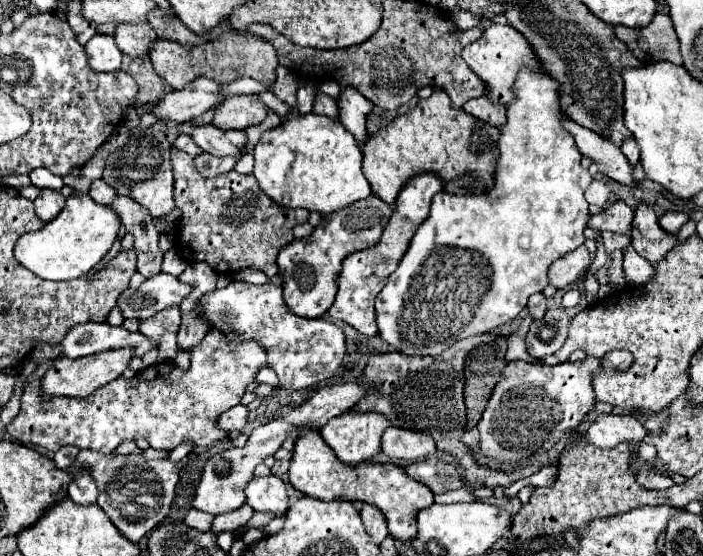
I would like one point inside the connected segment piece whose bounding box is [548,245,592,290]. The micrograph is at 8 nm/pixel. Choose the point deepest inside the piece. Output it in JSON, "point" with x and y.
{"point":[564,271]}

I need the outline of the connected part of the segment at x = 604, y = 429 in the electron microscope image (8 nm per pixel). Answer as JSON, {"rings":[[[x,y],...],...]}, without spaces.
{"rings":[[[604,414],[590,426],[586,440],[598,448],[614,448],[622,442],[640,442],[644,436],[648,436],[648,430],[640,420]]]}

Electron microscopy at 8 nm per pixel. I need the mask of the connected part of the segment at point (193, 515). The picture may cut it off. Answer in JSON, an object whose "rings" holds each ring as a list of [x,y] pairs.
{"rings":[[[190,510],[184,518],[184,524],[190,528],[196,528],[196,530],[210,530],[210,520],[214,520],[212,514],[202,514],[202,512]]]}

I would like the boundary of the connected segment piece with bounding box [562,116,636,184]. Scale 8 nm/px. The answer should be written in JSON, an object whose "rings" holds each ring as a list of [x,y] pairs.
{"rings":[[[562,118],[562,126],[574,136],[576,148],[588,156],[604,176],[622,182],[622,184],[636,184],[632,176],[632,168],[626,162],[626,156],[620,148],[616,148],[612,142],[602,140],[602,136],[586,130],[584,126],[572,122],[570,118]]]}

